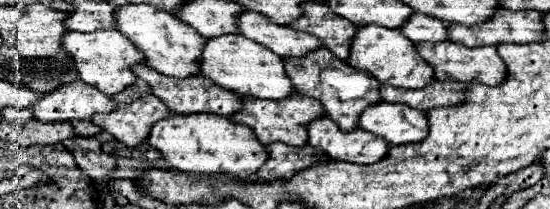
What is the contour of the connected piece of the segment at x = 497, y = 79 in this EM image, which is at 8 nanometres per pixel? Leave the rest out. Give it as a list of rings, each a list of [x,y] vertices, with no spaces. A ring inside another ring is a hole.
[[[423,42],[415,44],[417,52],[423,56],[425,62],[429,62],[435,70],[435,78],[439,80],[457,80],[457,82],[479,82],[497,86],[505,78],[505,64],[497,56],[497,50],[493,46],[481,46],[481,48],[467,48],[453,42]]]

